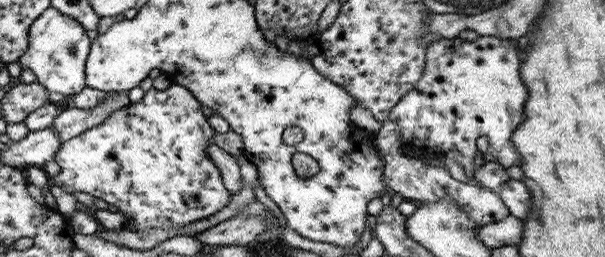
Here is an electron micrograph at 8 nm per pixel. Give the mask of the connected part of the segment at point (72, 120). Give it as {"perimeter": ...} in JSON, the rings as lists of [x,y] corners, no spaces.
{"perimeter":[[[127,91],[108,92],[106,98],[98,106],[94,106],[90,110],[80,110],[80,108],[73,107],[64,108],[54,117],[49,127],[56,132],[58,140],[64,142],[84,130],[94,128],[112,112],[128,104]]]}

